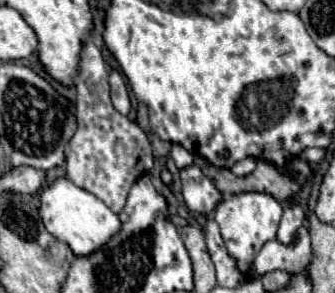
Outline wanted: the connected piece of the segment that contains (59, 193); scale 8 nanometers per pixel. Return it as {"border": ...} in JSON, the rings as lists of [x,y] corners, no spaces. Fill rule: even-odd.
{"border":[[[61,176],[55,178],[45,190],[41,190],[41,208],[39,208],[41,220],[49,234],[53,234],[57,240],[67,242],[75,256],[91,254],[93,250],[101,248],[119,228],[119,216],[109,210],[99,198],[91,196],[87,190],[75,186],[69,178]]]}

